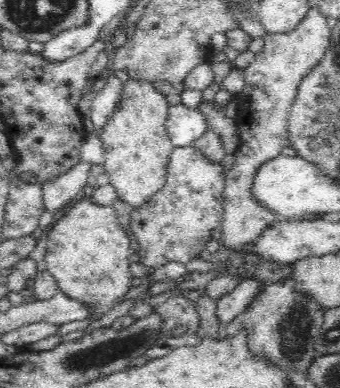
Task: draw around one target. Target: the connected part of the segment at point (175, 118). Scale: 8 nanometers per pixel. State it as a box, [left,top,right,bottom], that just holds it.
[167,102,209,148]

